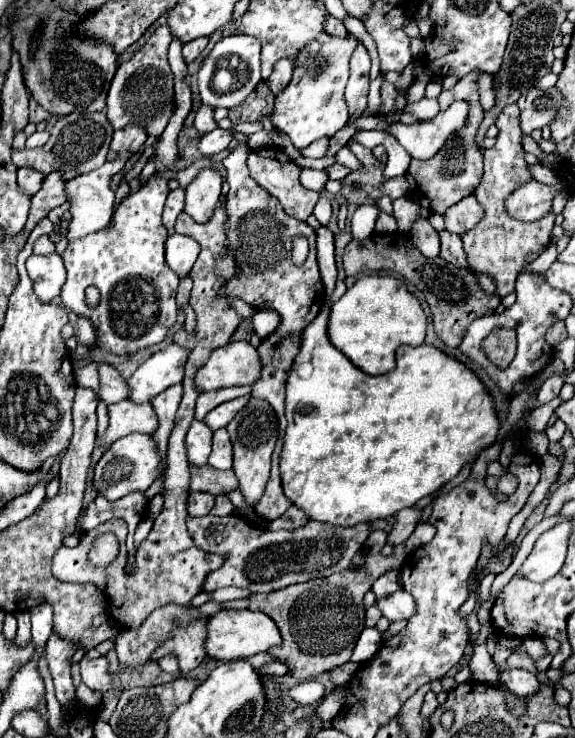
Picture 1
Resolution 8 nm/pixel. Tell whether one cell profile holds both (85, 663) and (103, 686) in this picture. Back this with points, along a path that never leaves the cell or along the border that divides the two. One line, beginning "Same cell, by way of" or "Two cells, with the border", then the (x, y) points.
Same cell, by way of (96, 676)

